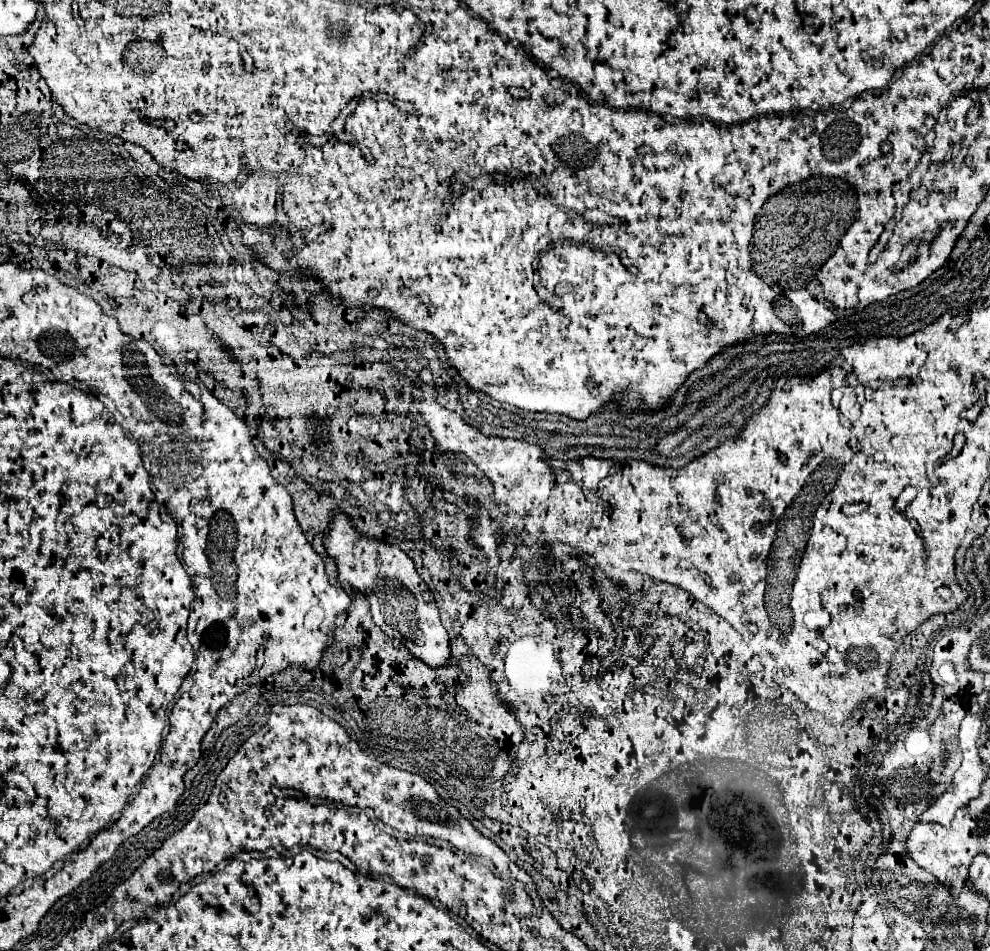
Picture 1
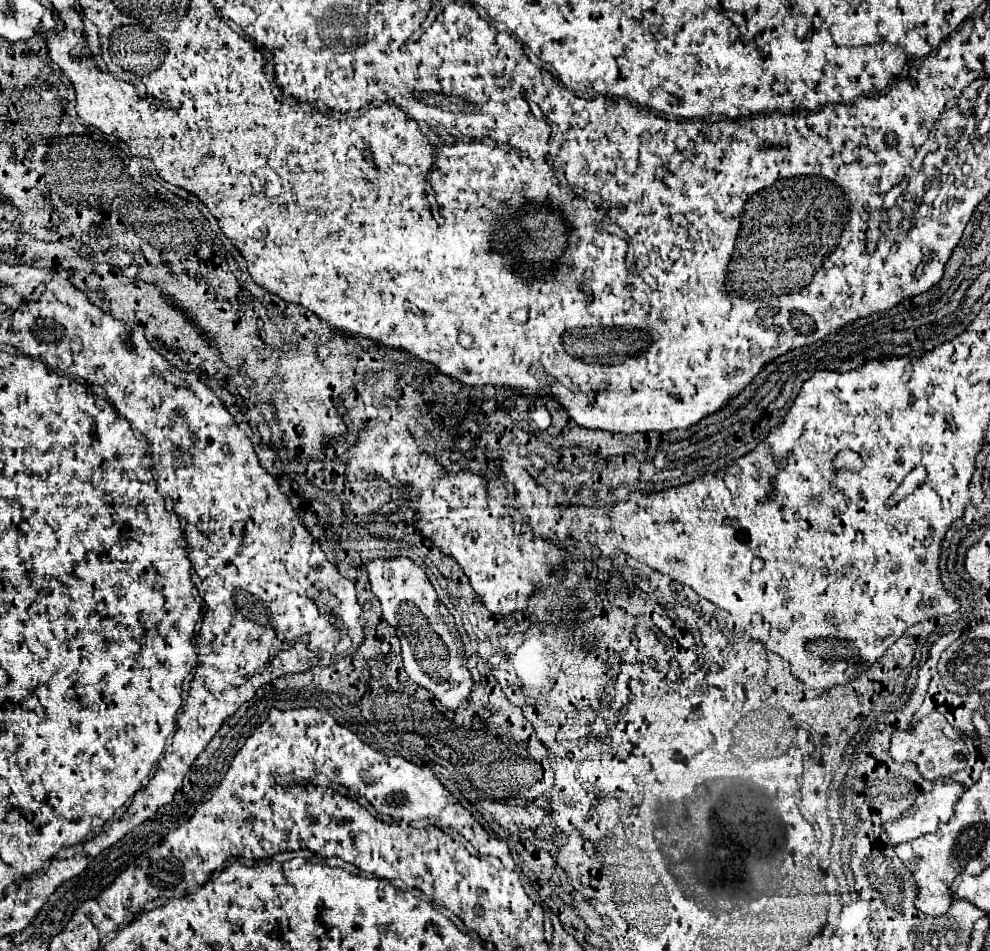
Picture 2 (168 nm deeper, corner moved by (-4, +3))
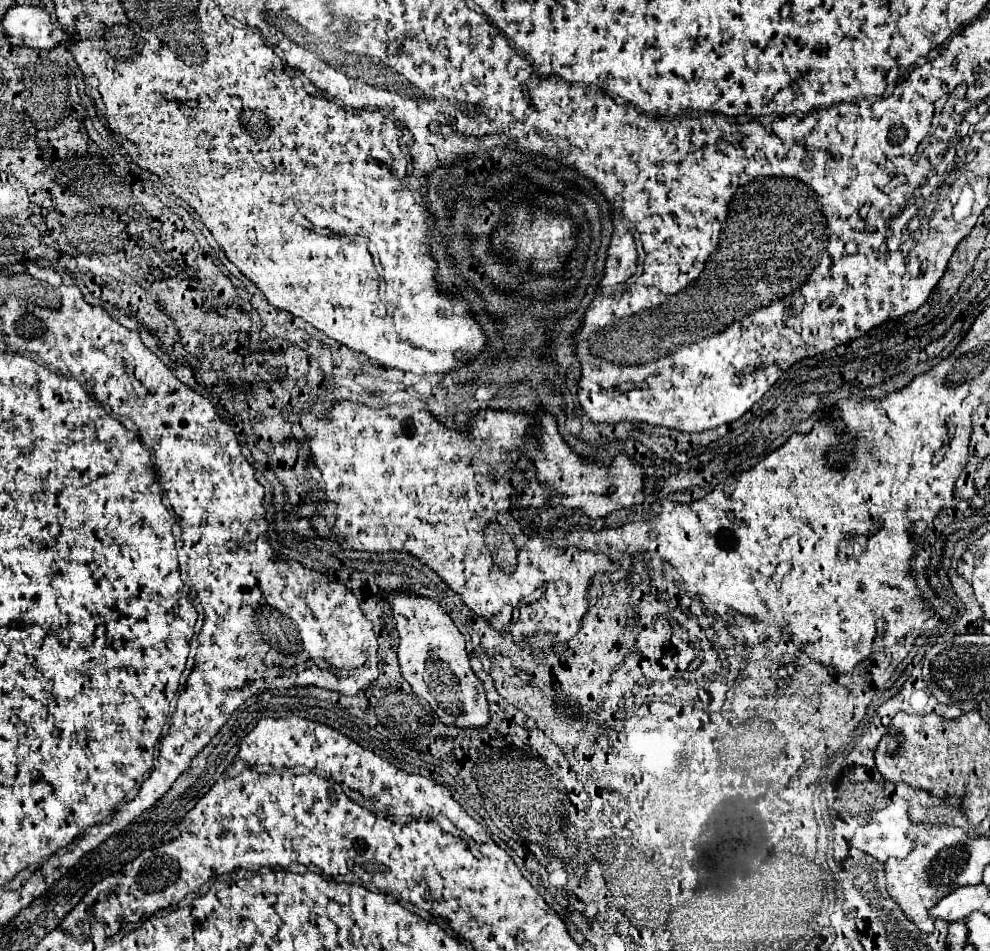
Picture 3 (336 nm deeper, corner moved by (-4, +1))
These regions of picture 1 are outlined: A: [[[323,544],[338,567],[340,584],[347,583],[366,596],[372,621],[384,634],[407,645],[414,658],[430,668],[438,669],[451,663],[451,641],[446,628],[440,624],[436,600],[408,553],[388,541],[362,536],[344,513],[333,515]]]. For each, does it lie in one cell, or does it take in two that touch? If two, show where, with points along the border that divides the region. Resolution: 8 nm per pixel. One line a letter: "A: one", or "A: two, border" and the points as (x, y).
A: one

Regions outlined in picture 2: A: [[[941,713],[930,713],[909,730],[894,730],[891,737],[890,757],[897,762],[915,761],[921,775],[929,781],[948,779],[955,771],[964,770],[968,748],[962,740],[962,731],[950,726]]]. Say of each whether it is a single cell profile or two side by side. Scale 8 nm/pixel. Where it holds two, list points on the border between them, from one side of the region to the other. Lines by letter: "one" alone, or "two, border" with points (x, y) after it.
A: one

